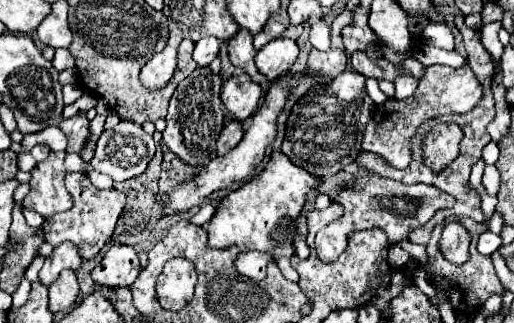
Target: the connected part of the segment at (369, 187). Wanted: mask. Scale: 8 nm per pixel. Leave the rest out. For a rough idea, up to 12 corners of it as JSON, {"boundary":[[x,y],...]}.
{"boundary":[[356,161],[320,177],[318,193],[344,217],[316,233],[316,255],[336,261],[348,233],[378,227],[406,239],[454,197],[402,185]]}

